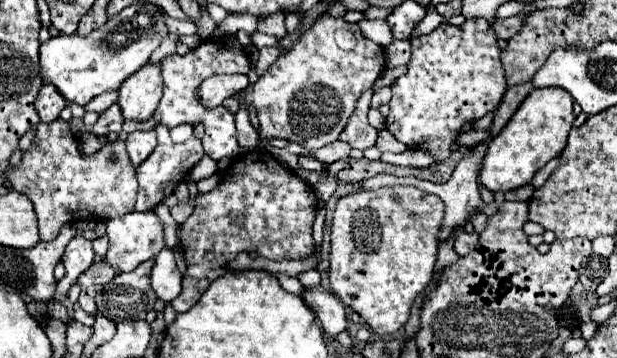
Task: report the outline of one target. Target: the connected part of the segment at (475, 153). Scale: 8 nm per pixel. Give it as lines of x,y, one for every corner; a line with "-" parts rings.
478,143
474,145
472,149
468,149
468,153
464,155
464,159
456,165
450,181
446,181
444,185
432,185
430,181
422,181
422,179
416,179
416,177
396,177
396,175
386,175
386,173
380,173
380,175
374,175
370,179
364,179
364,181
356,181
356,183
348,183
348,181
342,181
336,177
336,185
338,187
348,187
348,185
358,185
360,189
376,189
376,187
388,187
388,185
414,185
426,193
434,193
438,195
444,205
446,205
446,217
444,217
444,223
442,223
442,233
440,233
440,241
448,239
452,229
456,225
464,225
470,215
474,211
482,211
486,213
488,217
492,217
492,213
498,213
498,205
484,205
482,199
480,199
480,193
478,193
478,175
480,175
480,167
482,167
482,161
484,161
484,155
486,155
486,143

